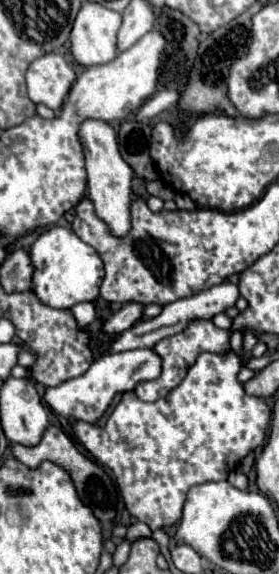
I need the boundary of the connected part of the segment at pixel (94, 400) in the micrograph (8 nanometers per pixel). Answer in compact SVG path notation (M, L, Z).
M133 349L125 353L111 353L111 355L99 357L85 375L69 379L59 387L47 389L45 401L49 403L49 407L53 407L55 413L63 417L79 419L85 423L97 423L117 393L133 391L141 381L151 381L151 379L157 379L159 375L161 375L161 357L157 357L153 349Z

